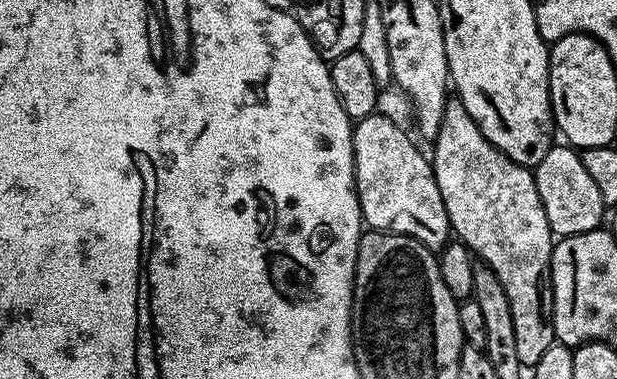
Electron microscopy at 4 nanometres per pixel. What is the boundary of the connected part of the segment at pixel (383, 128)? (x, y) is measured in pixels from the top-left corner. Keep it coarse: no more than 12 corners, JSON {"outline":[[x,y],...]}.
{"outline":[[383,114],[353,125],[362,219],[441,250],[434,165]]}

